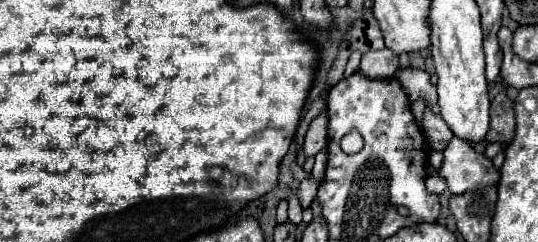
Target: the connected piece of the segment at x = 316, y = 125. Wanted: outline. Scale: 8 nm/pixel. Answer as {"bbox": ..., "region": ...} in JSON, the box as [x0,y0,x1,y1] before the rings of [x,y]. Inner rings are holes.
{"bbox":[303,115,327,157],"region":[[[319,115],[317,119],[311,121],[307,129],[303,151],[307,157],[315,157],[325,147],[327,147],[327,115]]]}

